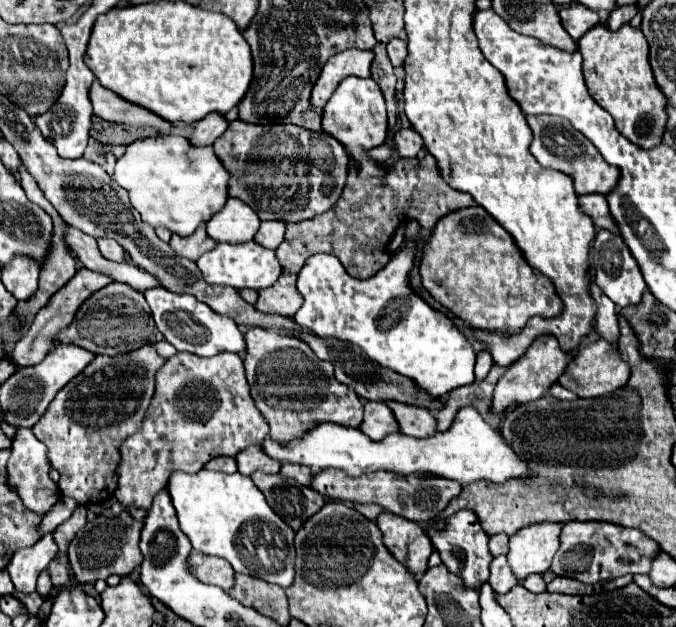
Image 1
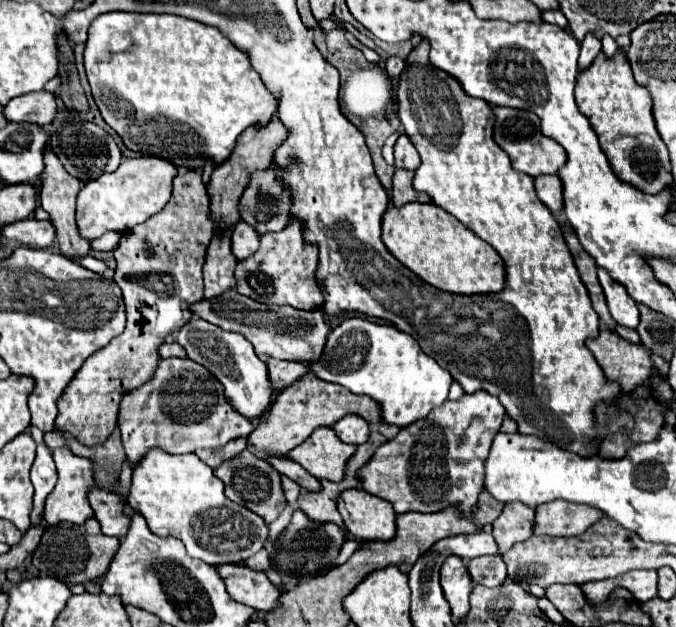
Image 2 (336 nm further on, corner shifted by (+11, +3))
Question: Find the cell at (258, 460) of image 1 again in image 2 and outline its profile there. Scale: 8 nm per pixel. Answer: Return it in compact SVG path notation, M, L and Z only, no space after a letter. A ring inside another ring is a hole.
M307 372L305 378L285 386L285 390L279 392L269 414L247 436L247 442L265 454L283 454L285 456L289 450L293 450L295 446L305 442L313 434L315 428L333 426L337 420L341 420L347 414L357 414L357 416L365 418L369 424L381 422L381 410L375 400L353 394L353 392L345 390L343 386L323 382L315 374Z

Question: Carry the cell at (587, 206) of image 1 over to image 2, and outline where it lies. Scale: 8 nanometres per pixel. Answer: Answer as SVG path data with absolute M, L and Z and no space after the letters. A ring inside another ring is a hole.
M543 174L541 178L535 178L535 192L537 192L537 198L551 212L559 212L563 208L561 180L557 178L557 174Z

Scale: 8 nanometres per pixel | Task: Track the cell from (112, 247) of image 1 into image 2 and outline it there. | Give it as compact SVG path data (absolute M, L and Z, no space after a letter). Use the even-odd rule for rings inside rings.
M27 218L21 222L13 222L1 228L3 238L15 238L17 242L31 248L49 248L55 240L55 228L49 220Z

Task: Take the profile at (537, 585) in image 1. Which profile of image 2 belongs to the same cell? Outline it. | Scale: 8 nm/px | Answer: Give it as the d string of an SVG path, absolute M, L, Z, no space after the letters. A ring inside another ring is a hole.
M499 554L473 558L473 560L469 560L467 570L469 570L469 576L475 584L489 586L489 588L501 586L507 578L507 568L505 568L505 562L501 560Z

